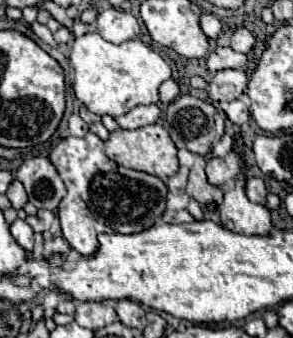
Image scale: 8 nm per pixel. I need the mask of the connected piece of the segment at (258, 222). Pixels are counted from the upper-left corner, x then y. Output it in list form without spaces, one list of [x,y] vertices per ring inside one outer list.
[[[241,171],[235,181],[225,189],[225,199],[219,205],[221,223],[225,229],[241,235],[269,235],[271,217],[269,209],[255,205],[245,195],[245,173]]]

